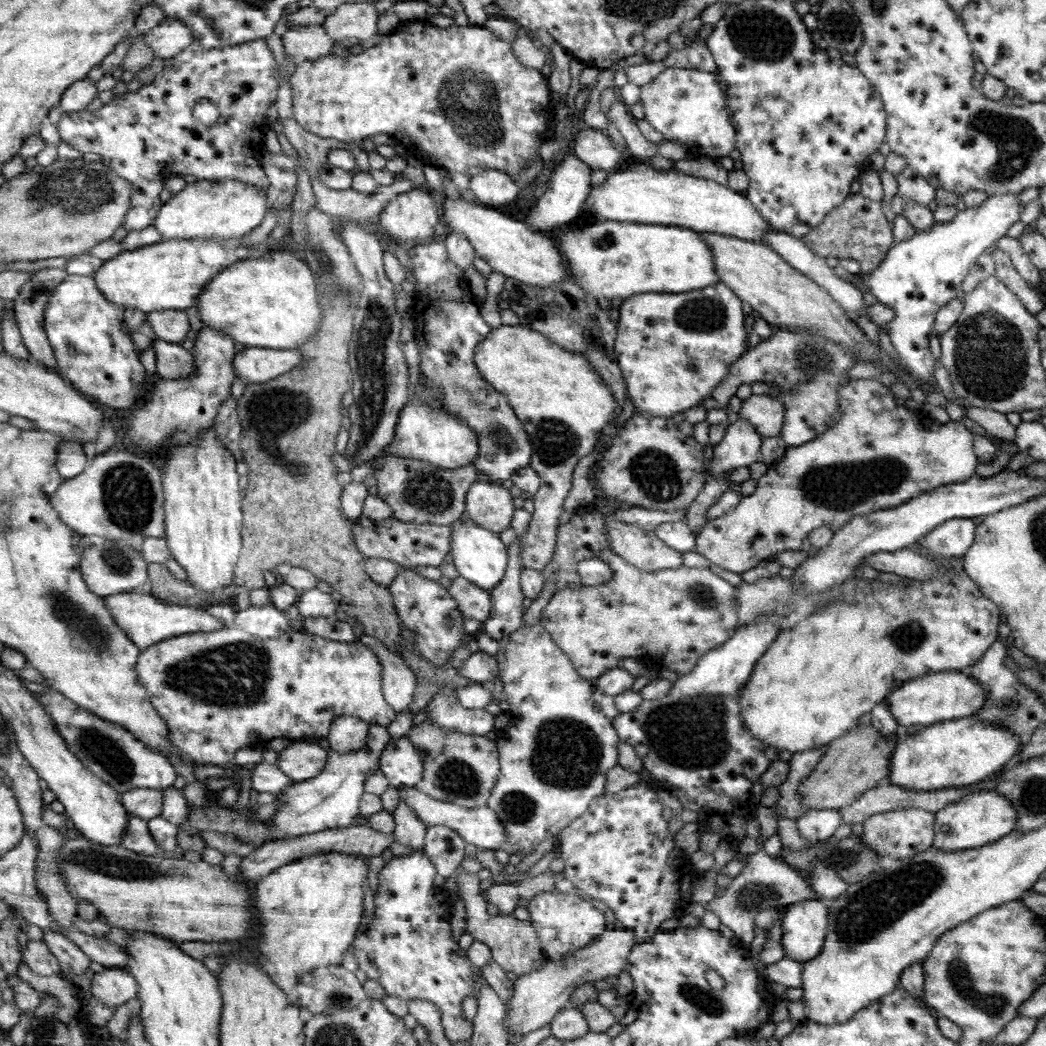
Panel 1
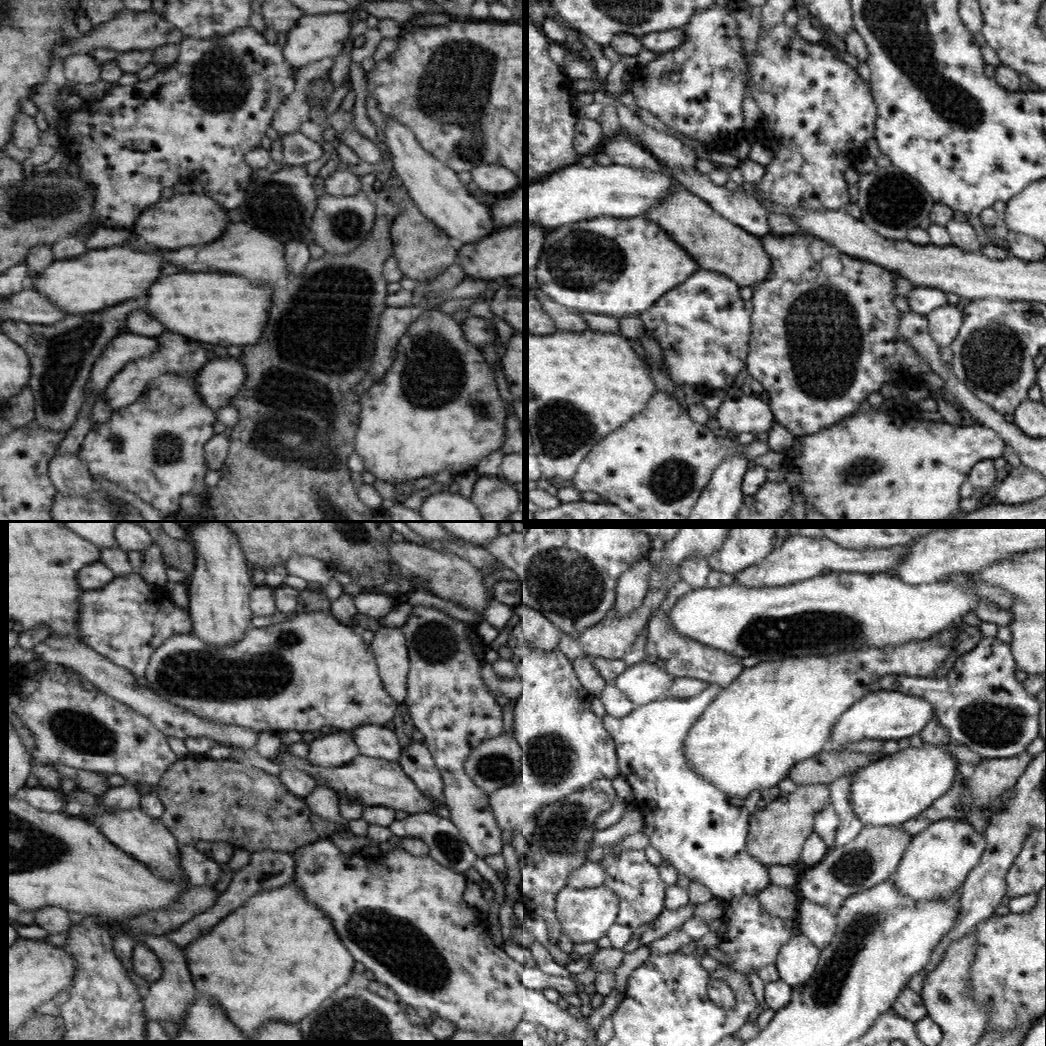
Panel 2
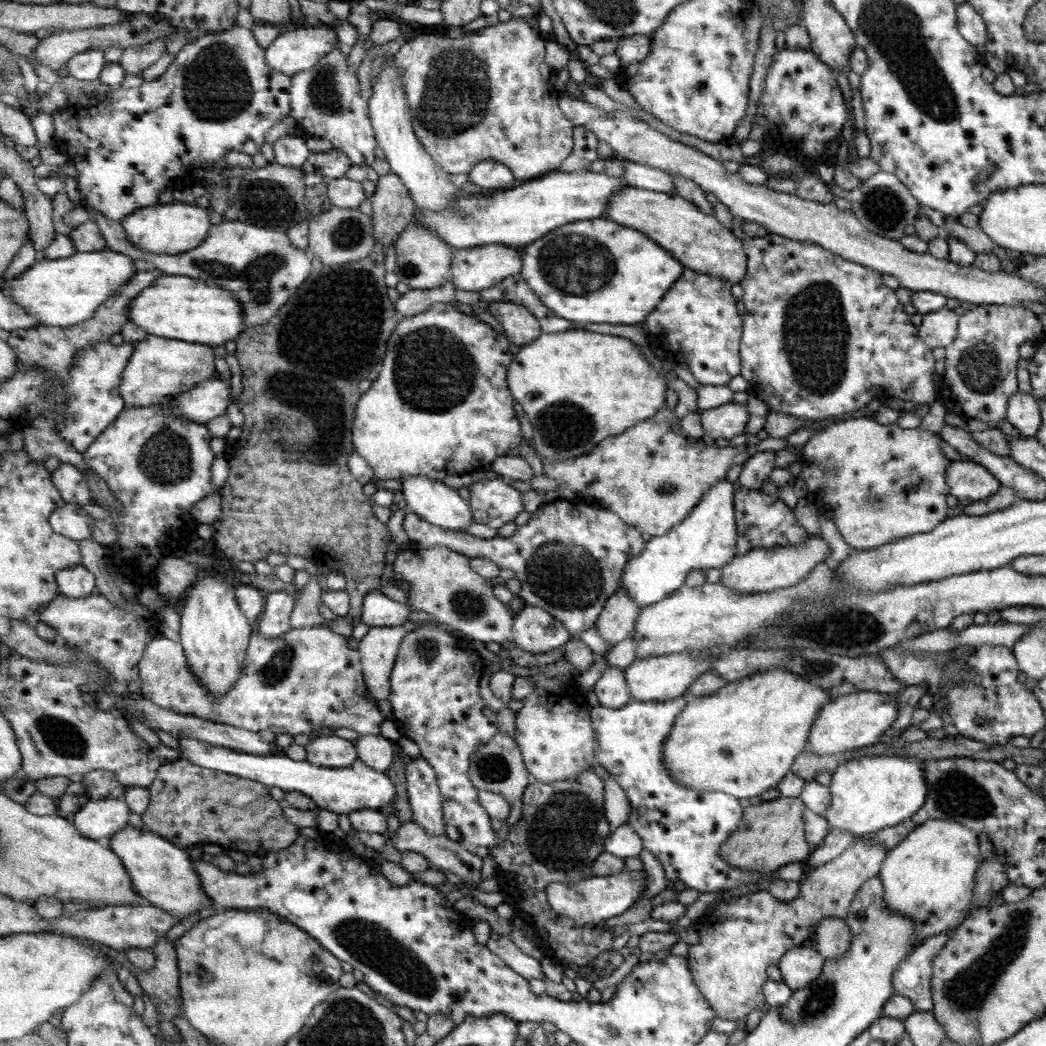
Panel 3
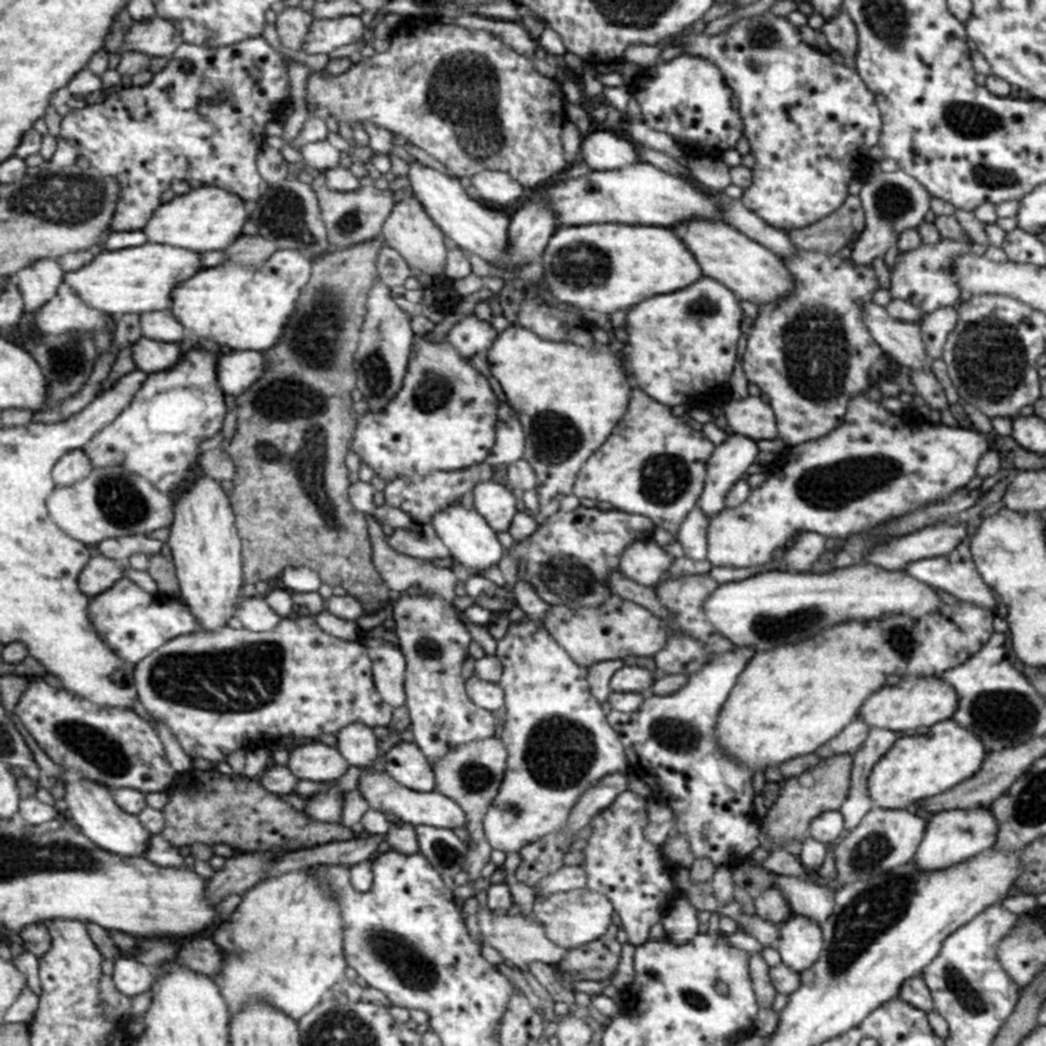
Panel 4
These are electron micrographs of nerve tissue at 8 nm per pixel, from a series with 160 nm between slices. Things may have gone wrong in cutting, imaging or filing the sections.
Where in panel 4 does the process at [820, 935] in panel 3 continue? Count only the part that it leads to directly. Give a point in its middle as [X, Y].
[806, 897]

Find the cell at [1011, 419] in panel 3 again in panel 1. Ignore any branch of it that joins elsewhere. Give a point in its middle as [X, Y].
[1032, 438]

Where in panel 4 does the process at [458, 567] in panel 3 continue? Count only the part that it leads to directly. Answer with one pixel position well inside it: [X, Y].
[400, 571]

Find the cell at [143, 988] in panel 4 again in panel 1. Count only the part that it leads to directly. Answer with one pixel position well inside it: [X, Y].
[114, 987]

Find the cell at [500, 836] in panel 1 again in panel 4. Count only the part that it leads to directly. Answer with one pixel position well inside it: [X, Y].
[386, 795]

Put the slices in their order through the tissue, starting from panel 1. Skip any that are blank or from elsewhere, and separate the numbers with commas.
1, 4, 2, 3

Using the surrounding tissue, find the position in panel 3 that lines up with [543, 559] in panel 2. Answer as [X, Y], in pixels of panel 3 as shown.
[545, 553]

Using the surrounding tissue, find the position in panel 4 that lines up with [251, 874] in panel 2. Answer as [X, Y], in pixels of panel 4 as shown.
[243, 880]

